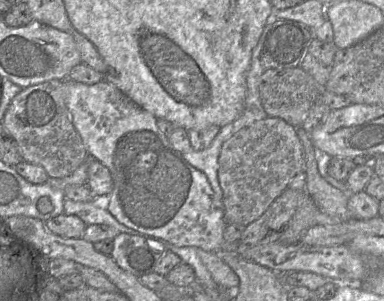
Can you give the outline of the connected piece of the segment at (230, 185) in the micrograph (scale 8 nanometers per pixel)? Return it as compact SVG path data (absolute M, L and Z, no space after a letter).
M269 117L243 127L221 146L218 180L223 191L226 224L247 226L258 219L286 189L291 179L306 171L306 161L297 128L282 118Z

